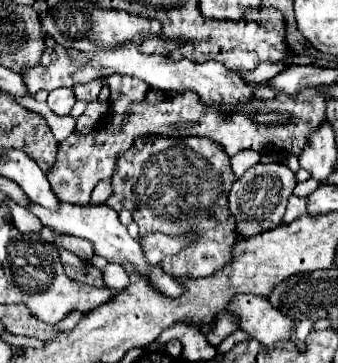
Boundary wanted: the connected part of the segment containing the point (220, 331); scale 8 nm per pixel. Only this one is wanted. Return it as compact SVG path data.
M222 312L222 314L218 314L216 322L212 324L212 332L206 338L208 338L210 344L218 346L226 336L230 336L230 334L234 334L238 330L240 330L238 320L234 320L234 316L230 316L228 312Z

